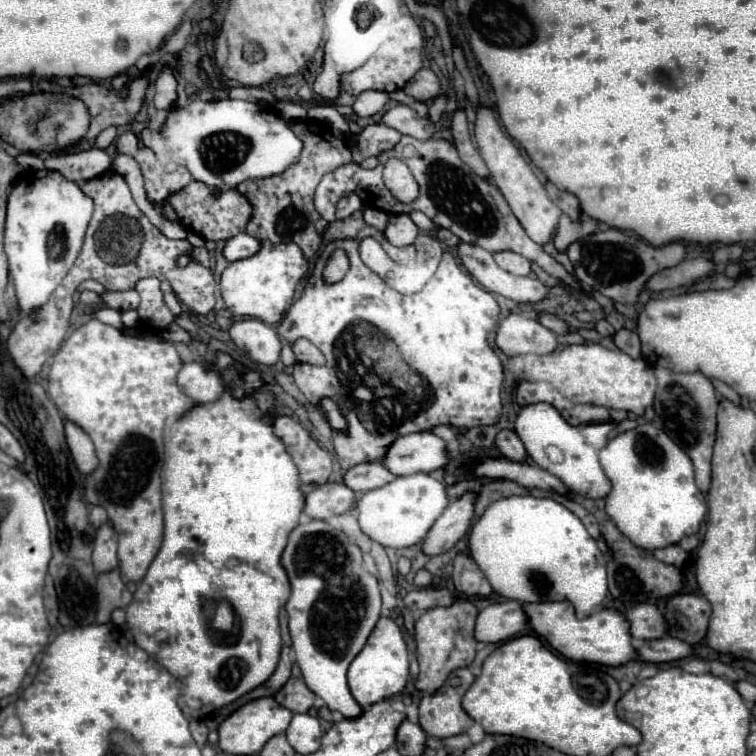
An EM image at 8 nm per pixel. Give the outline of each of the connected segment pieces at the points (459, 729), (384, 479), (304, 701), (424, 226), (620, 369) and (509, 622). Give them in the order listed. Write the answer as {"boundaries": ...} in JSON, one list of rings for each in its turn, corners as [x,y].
{"boundaries":[[[[459,668],[435,694],[421,698],[419,722],[427,736],[447,738],[463,734],[473,726],[473,720],[461,708],[461,698],[473,680],[475,676],[469,668]]],[[[365,462],[345,472],[343,484],[347,484],[347,488],[351,488],[353,492],[367,492],[391,482],[393,478],[395,476],[387,468],[383,468],[379,462]]],[[[289,678],[289,682],[275,694],[275,700],[291,712],[305,714],[313,706],[315,694],[305,686],[301,678]]],[[[411,212],[409,216],[411,216],[411,220],[413,220],[421,230],[437,230],[437,226],[435,226],[423,212]]],[[[577,344],[567,346],[561,352],[535,356],[531,360],[529,380],[551,382],[565,398],[575,404],[595,404],[603,408],[627,410],[637,416],[645,414],[645,408],[655,398],[655,376],[645,360],[633,360],[621,350],[607,350],[601,344]]],[[[515,600],[483,608],[475,622],[477,642],[487,642],[487,644],[505,642],[523,632],[527,632],[527,616],[521,610],[521,604]]]]}

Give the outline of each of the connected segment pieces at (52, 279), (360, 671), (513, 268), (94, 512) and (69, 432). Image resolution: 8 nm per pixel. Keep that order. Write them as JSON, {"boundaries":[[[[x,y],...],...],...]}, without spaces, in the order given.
{"boundaries":[[[[39,170],[33,172],[29,178],[29,172],[15,184],[9,202],[7,202],[7,224],[5,224],[5,252],[9,258],[9,272],[15,284],[17,304],[19,312],[29,316],[37,312],[53,294],[53,290],[59,286],[63,276],[71,270],[87,230],[87,224],[91,220],[93,202],[87,198],[81,188],[75,182],[65,180],[59,172],[53,170]]],[[[379,618],[365,648],[357,654],[357,658],[349,666],[347,680],[349,680],[351,694],[361,704],[361,708],[367,710],[381,700],[401,694],[407,684],[407,678],[409,678],[409,652],[403,634],[391,618]]],[[[495,252],[493,258],[495,258],[495,262],[497,262],[503,270],[507,270],[507,272],[511,272],[511,274],[527,276],[527,274],[531,272],[531,262],[529,262],[525,256],[517,254],[517,252]]],[[[93,506],[91,512],[89,512],[89,520],[91,520],[91,524],[95,528],[99,528],[99,526],[107,524],[107,514],[105,514],[105,510],[101,506]]],[[[65,420],[65,438],[77,470],[83,474],[91,474],[97,468],[97,456],[91,438],[77,424],[69,420]]]]}

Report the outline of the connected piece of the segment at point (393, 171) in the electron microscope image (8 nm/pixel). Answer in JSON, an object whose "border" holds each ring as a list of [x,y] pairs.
{"border":[[[391,158],[385,164],[383,180],[385,180],[385,186],[391,190],[391,194],[405,204],[413,202],[419,196],[419,186],[417,186],[411,170],[399,158]]]}

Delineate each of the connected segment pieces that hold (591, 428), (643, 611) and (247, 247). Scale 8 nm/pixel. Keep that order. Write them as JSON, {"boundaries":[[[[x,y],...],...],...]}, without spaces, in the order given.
{"boundaries":[[[[605,422],[605,424],[589,424],[589,426],[581,426],[581,432],[585,436],[585,440],[595,446],[595,448],[601,448],[605,442],[607,442],[607,436],[611,432],[611,422]]],[[[639,603],[627,610],[627,622],[629,622],[629,632],[633,638],[643,638],[643,640],[653,640],[661,638],[665,634],[665,620],[659,614],[654,603]]],[[[241,232],[241,234],[233,236],[231,240],[227,240],[227,244],[223,248],[223,256],[229,262],[235,262],[235,260],[241,260],[241,258],[253,256],[259,250],[259,246],[261,246],[261,242],[257,238],[251,238],[249,234]]]]}

